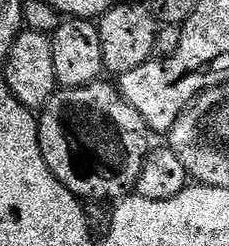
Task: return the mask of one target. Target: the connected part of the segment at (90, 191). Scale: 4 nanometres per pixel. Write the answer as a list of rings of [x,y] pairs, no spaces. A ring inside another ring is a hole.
[[[99,81],[89,83],[86,87],[67,87],[54,92],[48,105],[42,108],[37,116],[38,140],[44,153],[48,169],[61,181],[68,190],[77,195],[79,200],[114,199],[121,201],[135,190],[141,169],[147,156],[152,151],[150,138],[152,132],[146,126],[144,117],[124,101],[121,91],[113,82]]]

